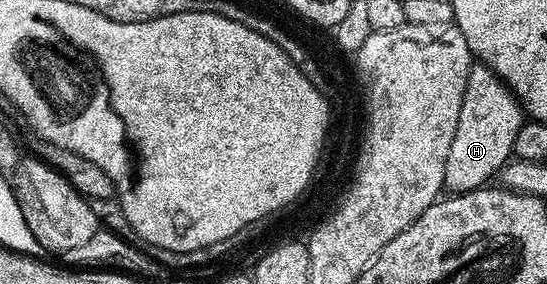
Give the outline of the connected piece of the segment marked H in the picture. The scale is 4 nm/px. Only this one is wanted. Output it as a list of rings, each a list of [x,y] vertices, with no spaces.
[[[471,64],[468,87],[464,87],[464,103],[460,103],[460,123],[456,123],[456,136],[448,150],[448,163],[444,167],[444,186],[451,194],[470,193],[481,189],[501,174],[511,160],[516,131],[524,123],[522,102],[508,86],[486,65]]]

